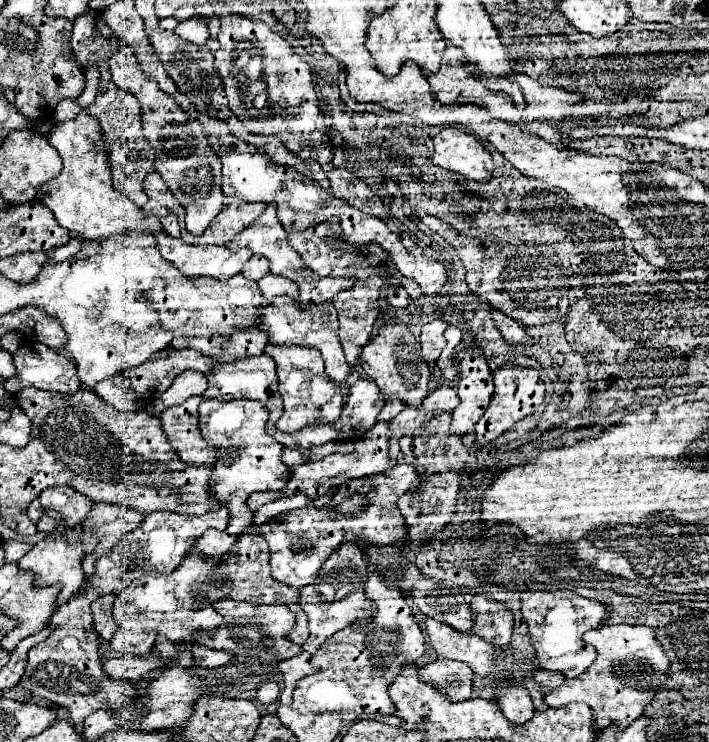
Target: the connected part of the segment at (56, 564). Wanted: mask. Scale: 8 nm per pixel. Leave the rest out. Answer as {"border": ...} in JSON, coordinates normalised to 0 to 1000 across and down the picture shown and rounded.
{"border":[[[103,712],[97,714],[100,717],[100,730],[103,733],[86,733],[86,728],[61,728],[55,733],[49,733],[24,760],[32,771],[47,771],[49,782],[47,782],[47,790],[52,792],[63,792],[63,790],[86,790],[86,798],[78,809],[78,817],[83,819],[86,814],[92,814],[114,790],[117,790],[117,782],[120,782],[120,774],[114,768],[114,752],[128,744],[137,733],[131,717],[117,717],[114,712]]]}

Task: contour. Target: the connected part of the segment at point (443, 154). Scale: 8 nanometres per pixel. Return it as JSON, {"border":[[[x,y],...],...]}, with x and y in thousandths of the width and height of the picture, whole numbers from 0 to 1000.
{"border":[[[633,170],[611,183],[611,194],[611,221],[664,243],[687,243],[695,237],[695,213],[670,183]]]}

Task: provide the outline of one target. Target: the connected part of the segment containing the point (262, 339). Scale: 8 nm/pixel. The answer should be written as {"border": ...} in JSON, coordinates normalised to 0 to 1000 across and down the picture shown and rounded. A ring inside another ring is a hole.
{"border":[[[334,442],[329,453],[281,453],[281,456],[247,456],[236,472],[272,469],[286,480],[306,488],[329,488],[348,480],[371,477],[377,464],[377,450],[362,442]]]}

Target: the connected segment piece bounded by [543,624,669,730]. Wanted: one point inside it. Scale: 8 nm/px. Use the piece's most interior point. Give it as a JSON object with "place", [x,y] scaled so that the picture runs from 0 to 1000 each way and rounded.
{"place":[890,896]}

